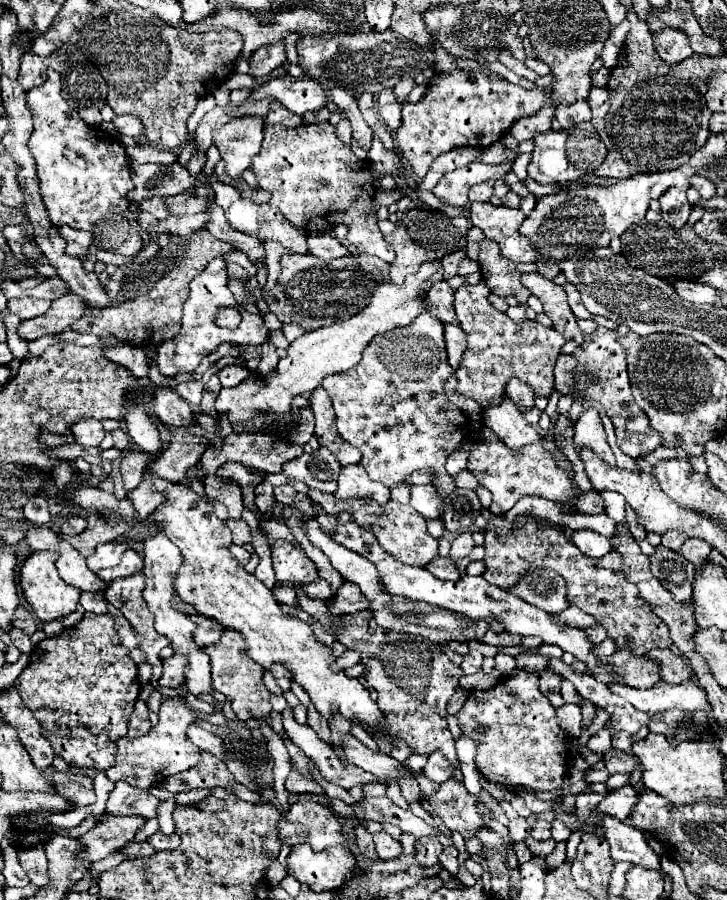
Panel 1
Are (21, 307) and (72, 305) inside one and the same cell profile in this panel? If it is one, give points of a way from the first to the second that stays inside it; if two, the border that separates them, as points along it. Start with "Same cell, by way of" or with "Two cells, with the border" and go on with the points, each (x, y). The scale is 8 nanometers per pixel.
Two cells, with the border (22, 321), (42, 316), (49, 310), (52, 302)

